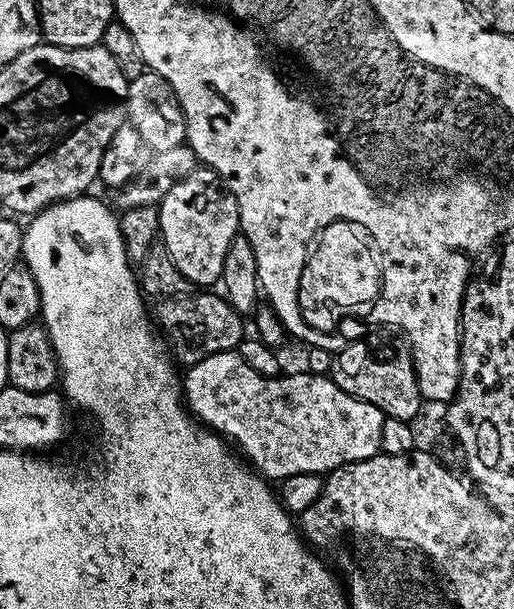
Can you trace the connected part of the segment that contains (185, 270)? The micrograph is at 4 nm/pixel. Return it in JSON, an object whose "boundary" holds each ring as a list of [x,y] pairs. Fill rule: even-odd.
{"boundary":[[[198,168],[190,176],[178,180],[178,184],[174,184],[174,188],[170,188],[170,192],[166,192],[166,196],[158,204],[158,209],[162,245],[168,257],[178,268],[178,272],[182,272],[182,276],[186,276],[186,280],[190,284],[196,285],[197,282],[200,285],[197,287],[215,287],[223,276],[223,264],[227,250],[237,234],[240,233],[238,204],[234,200],[234,196],[228,193],[211,168]]]}

